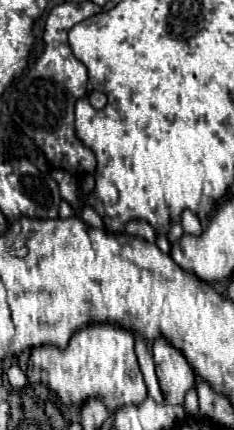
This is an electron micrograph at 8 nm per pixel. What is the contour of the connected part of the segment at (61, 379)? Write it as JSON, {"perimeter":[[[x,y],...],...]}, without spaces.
{"perimeter":[[[90,323],[76,331],[66,349],[54,345],[34,348],[27,365],[27,378],[34,386],[46,383],[62,403],[84,403],[90,397],[102,397],[110,411],[140,405],[148,393],[134,355],[134,333],[112,323]]]}

